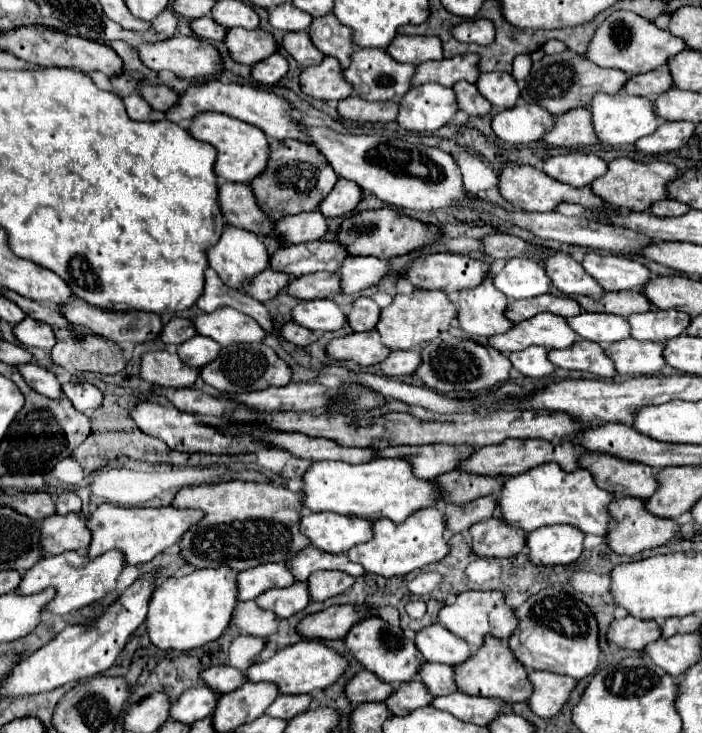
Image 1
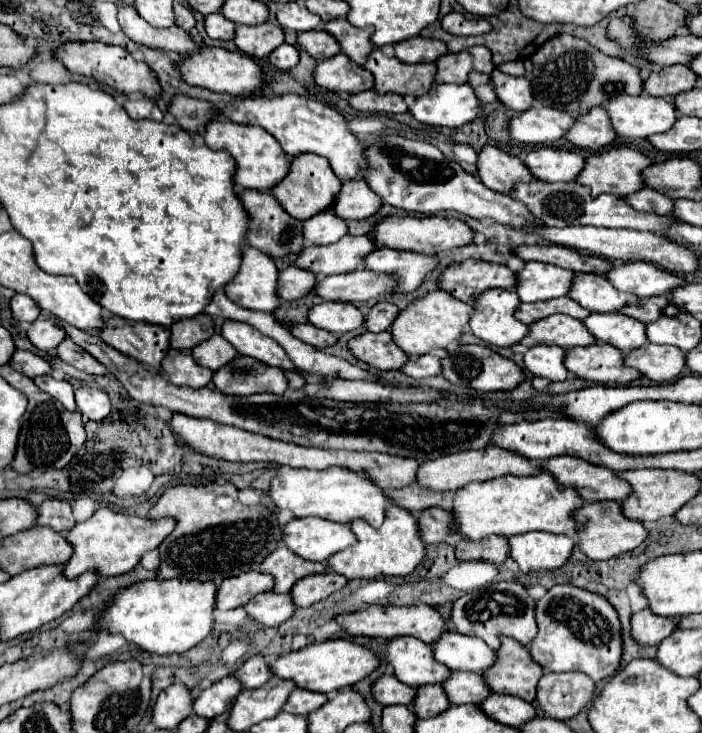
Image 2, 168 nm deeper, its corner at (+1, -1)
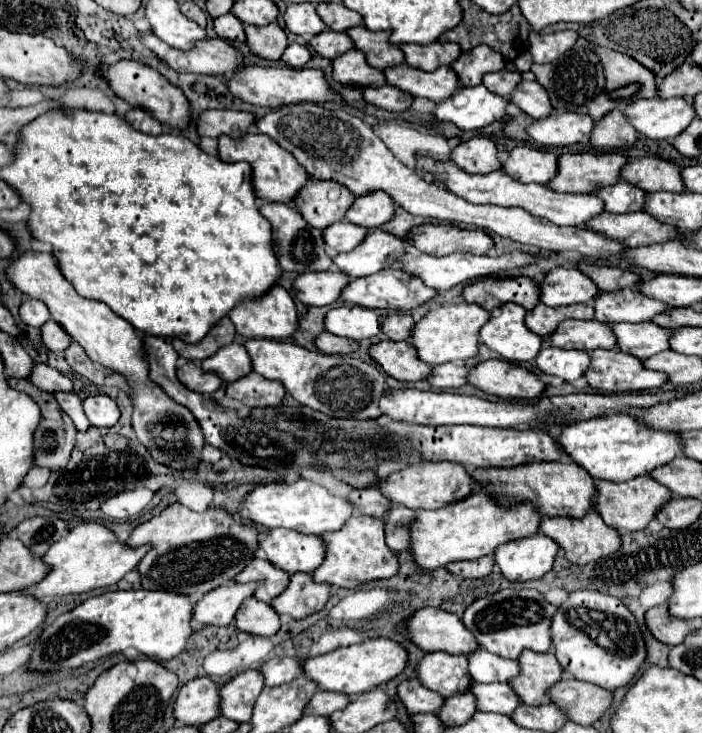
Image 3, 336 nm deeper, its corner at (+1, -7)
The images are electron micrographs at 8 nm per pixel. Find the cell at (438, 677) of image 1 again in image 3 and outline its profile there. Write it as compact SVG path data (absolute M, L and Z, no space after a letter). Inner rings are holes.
M475 683L471 691L477 697L479 711L511 715L521 705L519 695L511 689L509 683Z

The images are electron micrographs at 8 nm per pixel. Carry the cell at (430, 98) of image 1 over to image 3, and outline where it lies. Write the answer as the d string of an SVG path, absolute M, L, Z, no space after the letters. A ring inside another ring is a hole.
M485 85L461 87L433 111L439 121L453 121L463 131L483 129L505 117L509 99L493 95Z

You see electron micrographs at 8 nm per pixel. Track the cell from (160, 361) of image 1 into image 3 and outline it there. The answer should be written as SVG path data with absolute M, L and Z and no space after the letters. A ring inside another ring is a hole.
M187 361L185 365L181 365L177 369L177 377L187 389L197 391L197 393L205 393L205 395L211 395L213 391L217 391L223 385L223 381L215 373L207 373L191 361Z

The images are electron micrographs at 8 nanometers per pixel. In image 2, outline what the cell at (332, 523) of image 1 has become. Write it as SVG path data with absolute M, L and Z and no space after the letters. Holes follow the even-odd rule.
M321 517L293 519L283 527L283 541L303 559L327 561L333 553L355 545L355 533L349 523L325 521Z

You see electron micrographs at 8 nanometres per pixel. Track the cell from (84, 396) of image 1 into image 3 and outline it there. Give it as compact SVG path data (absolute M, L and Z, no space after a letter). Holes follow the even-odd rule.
M91 395L83 401L83 409L93 427L113 427L119 421L117 403L107 395Z

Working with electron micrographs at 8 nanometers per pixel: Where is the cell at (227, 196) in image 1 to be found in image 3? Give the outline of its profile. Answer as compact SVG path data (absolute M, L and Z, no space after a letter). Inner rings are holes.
M263 203L259 211L273 225L273 241L275 241L277 257L285 271L309 273L309 271L329 271L329 267L333 267L333 261L327 255L327 247L323 241L323 231L311 227L297 209L285 203Z

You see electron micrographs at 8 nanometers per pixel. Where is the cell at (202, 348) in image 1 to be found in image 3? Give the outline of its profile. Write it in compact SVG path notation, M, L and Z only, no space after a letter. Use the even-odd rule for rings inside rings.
M231 343L227 347L221 347L221 351L217 351L213 357L205 359L201 363L201 367L209 373L221 375L221 379L225 383L237 381L253 371L249 353L245 351L245 345L241 345L241 343Z

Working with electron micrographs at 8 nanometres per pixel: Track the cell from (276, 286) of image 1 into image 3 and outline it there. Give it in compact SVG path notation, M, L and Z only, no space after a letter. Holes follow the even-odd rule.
M327 271L327 273L303 273L295 279L293 289L297 299L305 305L331 305L341 297L341 291L349 283L349 277L341 271Z

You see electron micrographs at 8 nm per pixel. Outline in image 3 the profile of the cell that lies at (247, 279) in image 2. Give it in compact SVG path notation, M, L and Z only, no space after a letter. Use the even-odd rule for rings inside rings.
M273 285L273 289L267 295L263 295L263 299L239 303L229 313L229 319L233 321L237 333L245 339L287 339L293 337L293 333L299 329L297 307L291 295L281 285Z

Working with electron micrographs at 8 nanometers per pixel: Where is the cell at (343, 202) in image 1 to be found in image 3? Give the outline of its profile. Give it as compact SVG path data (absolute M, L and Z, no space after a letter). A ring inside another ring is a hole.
M383 191L361 195L347 211L347 221L367 229L381 227L383 223L393 219L393 213L395 213L393 205L395 205L393 199L389 199L389 195L385 195Z

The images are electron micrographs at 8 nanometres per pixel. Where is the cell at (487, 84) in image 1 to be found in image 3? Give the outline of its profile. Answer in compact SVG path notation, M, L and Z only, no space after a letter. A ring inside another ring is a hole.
M523 81L511 95L511 101L533 119L543 119L553 111L553 105L549 103L549 93L537 81Z

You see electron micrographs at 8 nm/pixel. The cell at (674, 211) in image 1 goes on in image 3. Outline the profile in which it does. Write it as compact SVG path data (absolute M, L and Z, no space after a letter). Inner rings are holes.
M623 179L615 185L597 189L597 197L603 199L605 211L609 213L633 213L641 211L645 203L645 191L639 187L633 187L631 183L625 183Z

